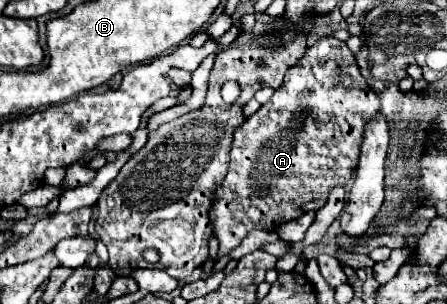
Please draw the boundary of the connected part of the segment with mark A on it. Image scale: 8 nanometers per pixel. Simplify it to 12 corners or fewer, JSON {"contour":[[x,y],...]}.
{"contour":[[321,37],[235,129],[211,275],[249,231],[321,209],[379,101]]}

